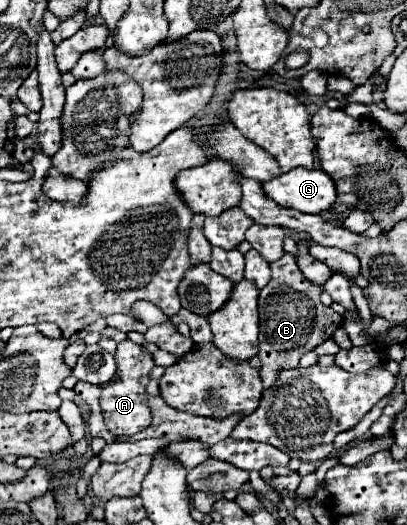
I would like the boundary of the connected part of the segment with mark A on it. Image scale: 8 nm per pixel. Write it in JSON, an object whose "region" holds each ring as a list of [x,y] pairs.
{"region":[[[125,339],[117,345],[117,377],[119,377],[119,383],[105,389],[101,393],[101,411],[103,411],[103,417],[105,417],[105,425],[107,429],[113,433],[113,435],[135,435],[139,431],[143,431],[145,427],[151,425],[151,413],[149,413],[149,407],[147,407],[147,393],[145,393],[145,387],[147,387],[147,381],[149,381],[149,373],[153,369],[153,357],[149,351],[145,351],[143,345],[135,345],[133,341]]]}

